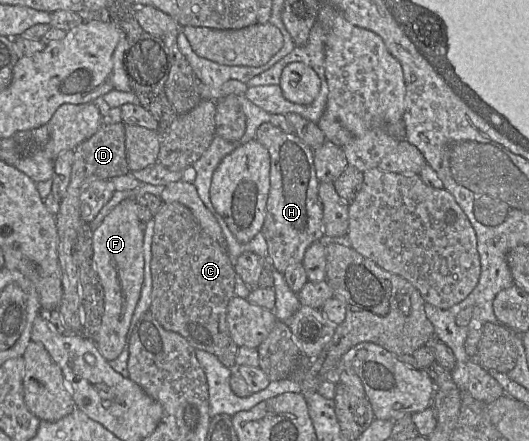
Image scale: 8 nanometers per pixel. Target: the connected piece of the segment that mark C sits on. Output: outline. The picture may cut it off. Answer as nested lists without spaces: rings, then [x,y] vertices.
[[[179,202],[163,203],[154,216],[154,222],[150,312],[164,329],[180,334],[195,350],[214,354],[223,365],[235,370],[239,346],[232,339],[227,323],[228,304],[235,295],[237,273],[234,260],[223,246],[204,231],[191,210]]]

